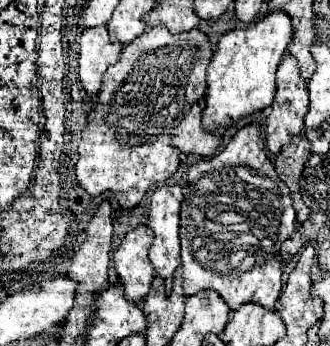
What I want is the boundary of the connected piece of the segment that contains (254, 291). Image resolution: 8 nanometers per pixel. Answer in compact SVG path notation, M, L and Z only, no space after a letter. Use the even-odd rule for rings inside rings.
M249 123L241 127L219 155L199 159L189 167L181 203L181 261L185 295L215 289L231 309L237 309L245 301L257 301L259 305L273 309L275 299L281 293L281 243L295 231L295 221L289 189L277 177L275 167L267 157L265 141L261 139L261 125ZM235 213L241 215L241 219L233 219ZM223 259L229 259L227 267L223 267Z

